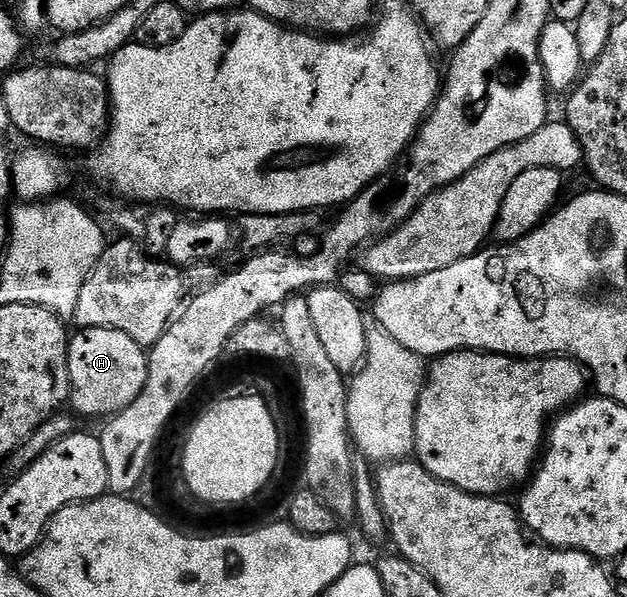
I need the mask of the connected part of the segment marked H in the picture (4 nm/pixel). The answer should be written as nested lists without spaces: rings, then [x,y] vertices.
[[[82,328],[69,338],[69,398],[72,411],[81,416],[105,416],[112,418],[122,412],[147,386],[149,353],[135,338],[123,334],[123,330],[106,328]]]

